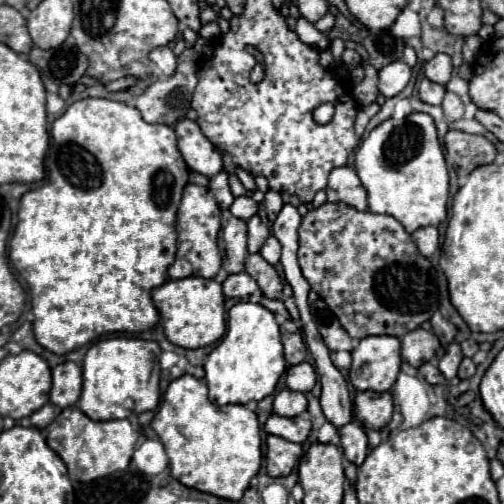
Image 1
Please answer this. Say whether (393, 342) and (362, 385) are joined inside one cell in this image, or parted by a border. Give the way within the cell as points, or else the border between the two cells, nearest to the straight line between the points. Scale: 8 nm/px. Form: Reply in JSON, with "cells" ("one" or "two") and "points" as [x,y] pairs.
{"cells":"one","points":[[372,357],[357,359],[360,381]]}

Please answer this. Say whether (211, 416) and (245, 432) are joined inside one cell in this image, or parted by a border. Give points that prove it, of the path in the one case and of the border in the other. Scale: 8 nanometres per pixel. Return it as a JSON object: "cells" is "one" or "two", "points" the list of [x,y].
{"cells":"one","points":[[229,423]]}

